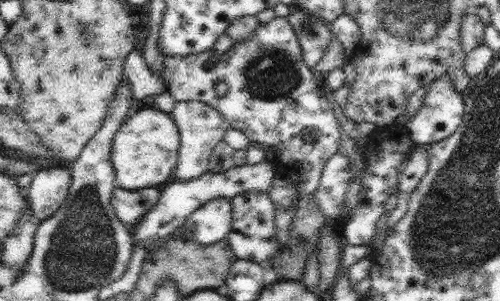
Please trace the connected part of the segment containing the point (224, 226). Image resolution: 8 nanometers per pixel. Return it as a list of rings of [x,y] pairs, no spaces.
[[[217,197],[203,204],[178,227],[174,235],[211,245],[227,239],[232,228],[232,205],[229,198]]]

